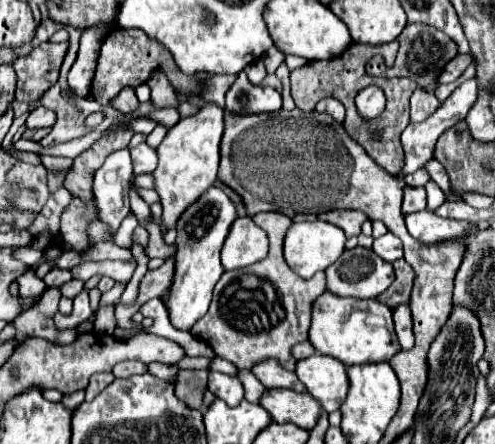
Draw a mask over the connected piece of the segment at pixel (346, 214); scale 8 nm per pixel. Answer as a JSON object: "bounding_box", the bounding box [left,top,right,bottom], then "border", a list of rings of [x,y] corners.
{"bounding_box":[318,211,368,237],"border":[[[326,211],[326,213],[320,213],[318,219],[322,221],[328,221],[328,223],[334,223],[336,227],[344,229],[344,233],[348,237],[352,235],[360,235],[360,227],[362,223],[368,219],[362,211]]]}

